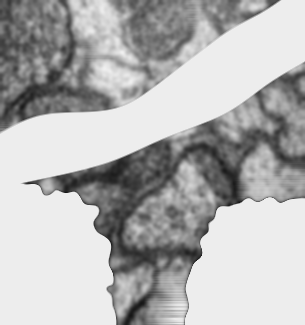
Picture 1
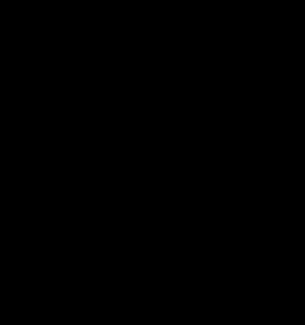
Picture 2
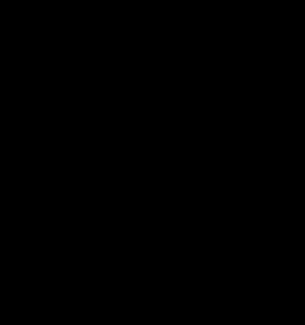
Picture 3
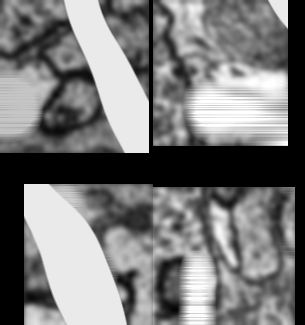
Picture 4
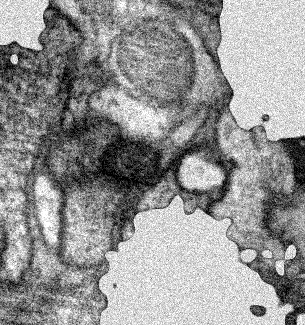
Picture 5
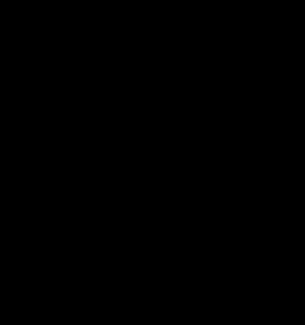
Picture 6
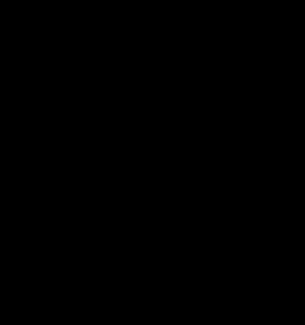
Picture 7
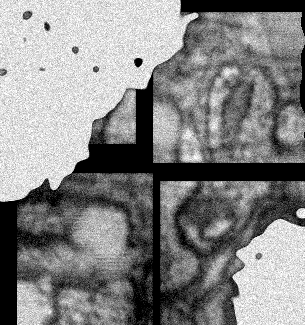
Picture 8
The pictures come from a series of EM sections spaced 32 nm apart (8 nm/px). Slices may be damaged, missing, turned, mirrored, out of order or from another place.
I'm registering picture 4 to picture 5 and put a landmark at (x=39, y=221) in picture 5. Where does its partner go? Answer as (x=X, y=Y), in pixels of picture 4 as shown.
(x=218, y=239)

